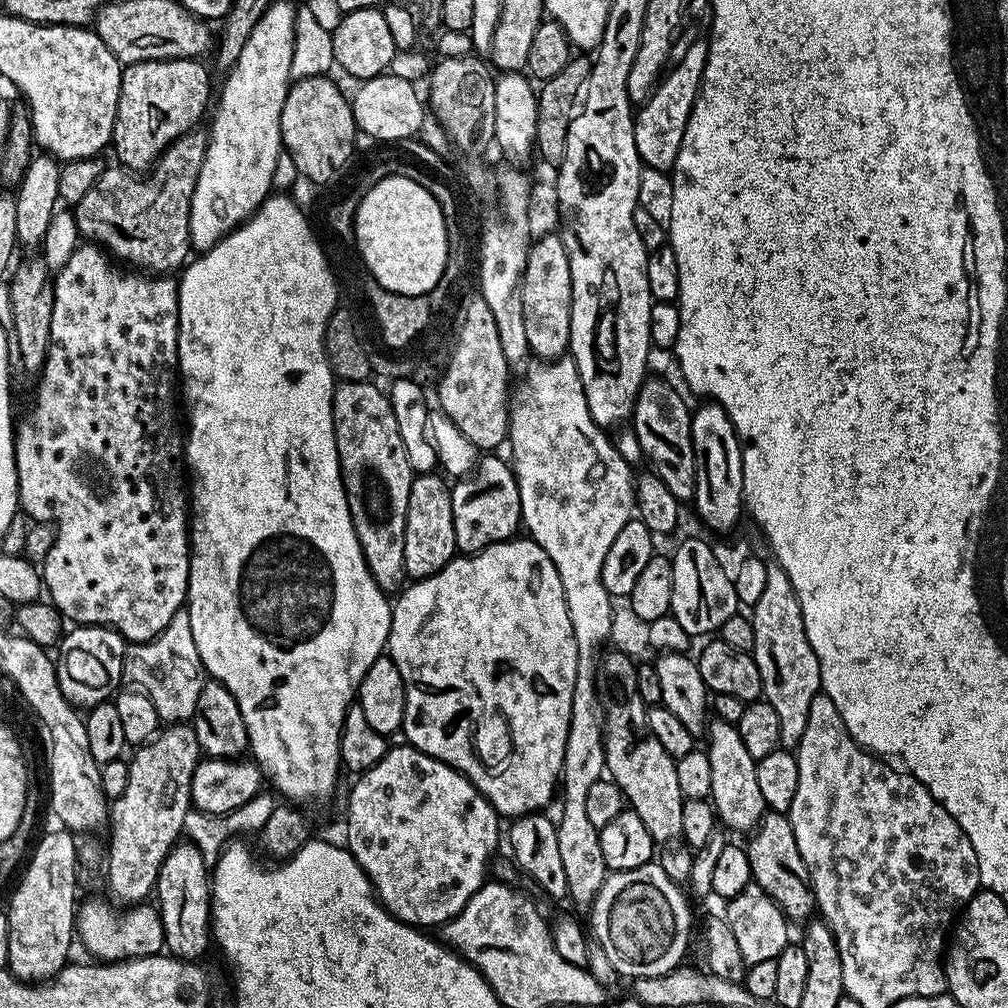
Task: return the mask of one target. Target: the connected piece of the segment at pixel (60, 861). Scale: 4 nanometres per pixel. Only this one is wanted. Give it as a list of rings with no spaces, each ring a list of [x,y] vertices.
[[[59,831],[48,832],[35,841],[26,864],[28,873],[19,877],[20,885],[6,909],[10,926],[7,971],[25,982],[48,982],[59,975],[69,963],[72,940],[74,944],[74,929],[78,924],[77,841],[73,833]]]

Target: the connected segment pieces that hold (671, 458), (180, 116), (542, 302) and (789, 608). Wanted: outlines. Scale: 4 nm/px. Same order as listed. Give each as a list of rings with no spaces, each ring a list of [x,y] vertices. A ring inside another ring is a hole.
[[[649,375],[644,385],[636,395],[636,405],[632,407],[630,427],[636,431],[636,437],[640,443],[640,451],[645,461],[649,460],[651,471],[656,473],[674,498],[681,502],[691,501],[696,494],[696,459],[694,458],[694,446],[692,445],[692,413],[693,409],[688,408],[686,401],[680,397],[680,392],[672,384],[667,384],[658,377]]]
[[[196,58],[187,60],[143,60],[137,64],[129,64],[120,73],[120,97],[118,98],[118,106],[116,107],[116,121],[114,122],[114,130],[112,131],[111,147],[116,148],[116,156],[121,165],[129,170],[147,170],[156,163],[156,160],[168,147],[180,136],[185,136],[188,132],[193,131],[197,127],[196,124],[205,116],[210,108],[210,100],[208,104],[208,72],[200,65],[201,61]]]
[[[559,235],[531,241],[526,270],[520,283],[522,314],[526,318],[526,342],[529,353],[541,361],[559,360],[568,352],[570,314],[572,313],[572,279],[568,251]]]
[[[766,562],[766,583],[764,591],[750,610],[754,626],[754,646],[751,653],[762,678],[761,695],[777,711],[780,722],[780,748],[795,751],[810,718],[810,702],[821,695],[820,667],[818,654],[806,638],[805,620],[802,618],[801,604],[797,600],[796,588],[779,563]]]

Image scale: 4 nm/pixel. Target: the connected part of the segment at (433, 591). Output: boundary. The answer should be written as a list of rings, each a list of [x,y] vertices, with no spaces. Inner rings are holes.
[[[531,538],[520,539],[503,540],[480,552],[457,554],[433,576],[411,581],[395,597],[397,600],[392,604],[392,625],[386,649],[387,655],[392,657],[394,666],[398,666],[398,674],[402,674],[404,683],[406,706],[402,736],[408,739],[405,741],[419,752],[424,752],[435,760],[441,760],[443,764],[448,764],[462,773],[492,803],[492,809],[501,817],[508,816],[507,818],[539,813],[547,809],[544,807],[551,802],[555,792],[557,795],[560,772],[564,769],[566,734],[570,730],[572,695],[580,665],[580,655],[576,649],[574,630],[562,590],[562,578],[558,578],[558,570],[550,554],[546,554],[542,546],[535,544]]]

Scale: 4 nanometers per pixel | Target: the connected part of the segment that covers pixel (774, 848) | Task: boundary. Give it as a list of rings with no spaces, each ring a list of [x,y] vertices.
[[[765,811],[747,840],[746,851],[754,883],[779,906],[789,925],[807,925],[817,911],[816,895],[806,879],[802,854],[798,854],[798,842],[794,842],[794,826],[790,826],[787,815]]]

